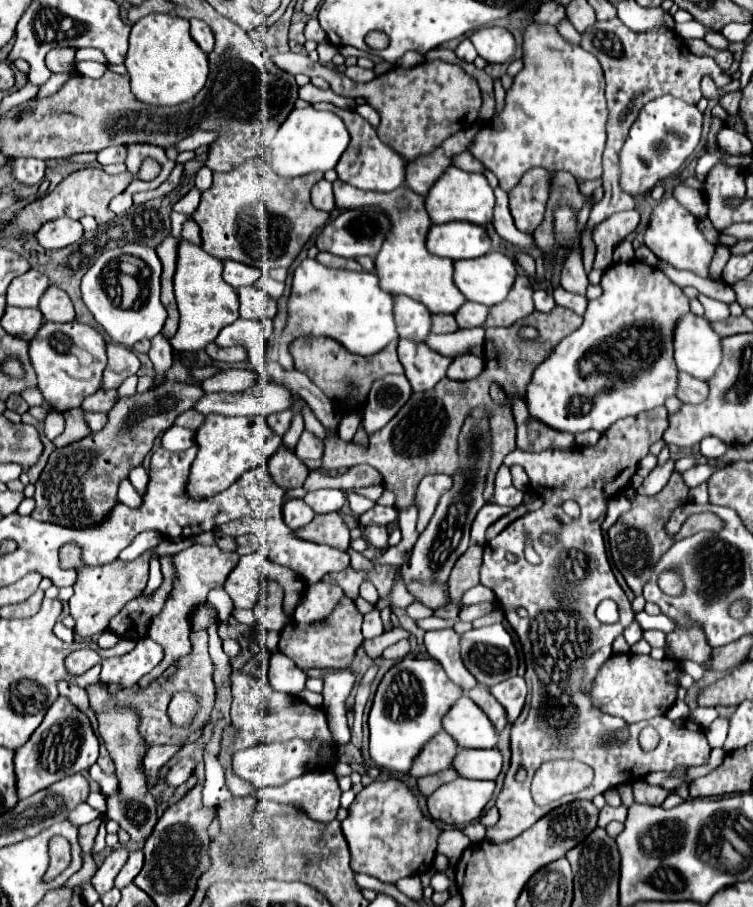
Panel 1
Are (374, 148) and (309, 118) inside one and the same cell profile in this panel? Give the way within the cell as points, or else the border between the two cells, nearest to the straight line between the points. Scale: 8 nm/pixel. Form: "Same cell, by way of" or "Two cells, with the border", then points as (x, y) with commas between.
Two cells, with the border (313, 105), (316, 110), (330, 111), (337, 114), (344, 121), (350, 133), (351, 140), (349, 146), (342, 154), (335, 168)

